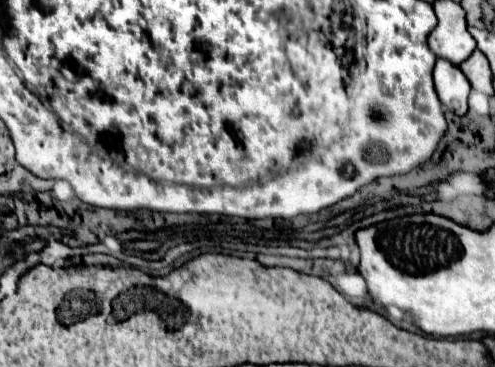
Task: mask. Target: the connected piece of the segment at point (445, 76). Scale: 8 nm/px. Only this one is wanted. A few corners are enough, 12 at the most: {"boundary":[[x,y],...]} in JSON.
{"boundary":[[437,60],[433,70],[441,104],[467,112],[471,86],[459,66]]}

